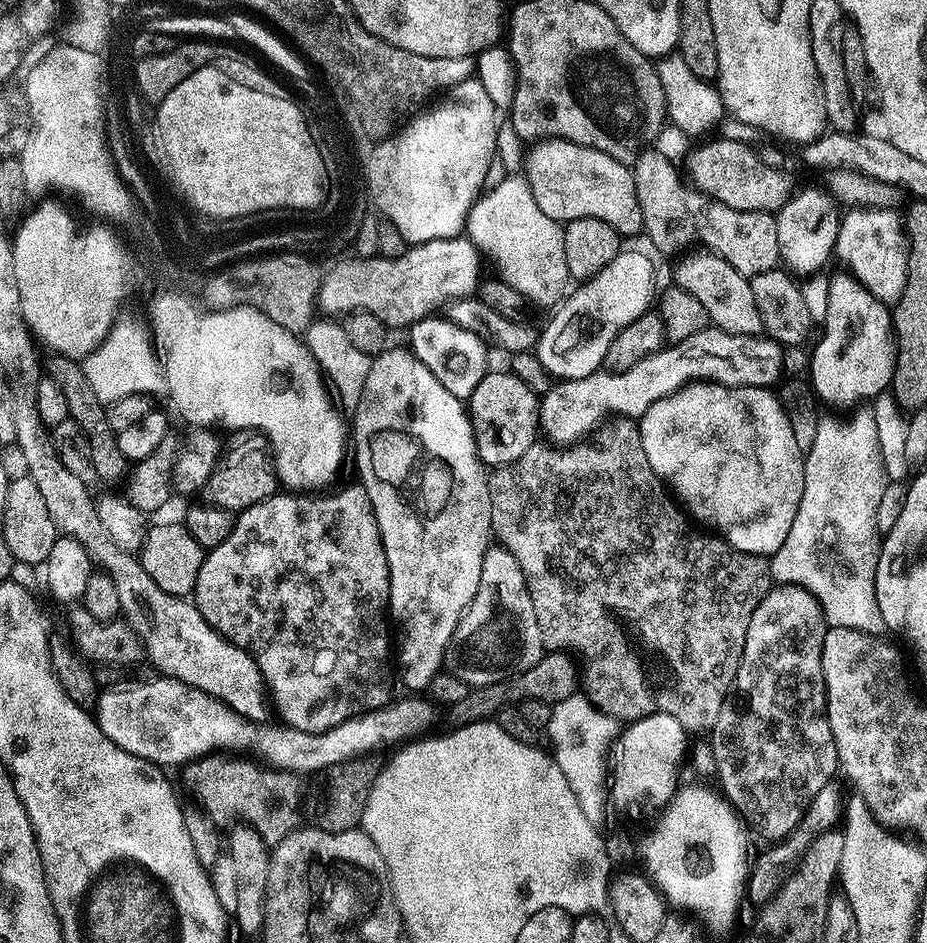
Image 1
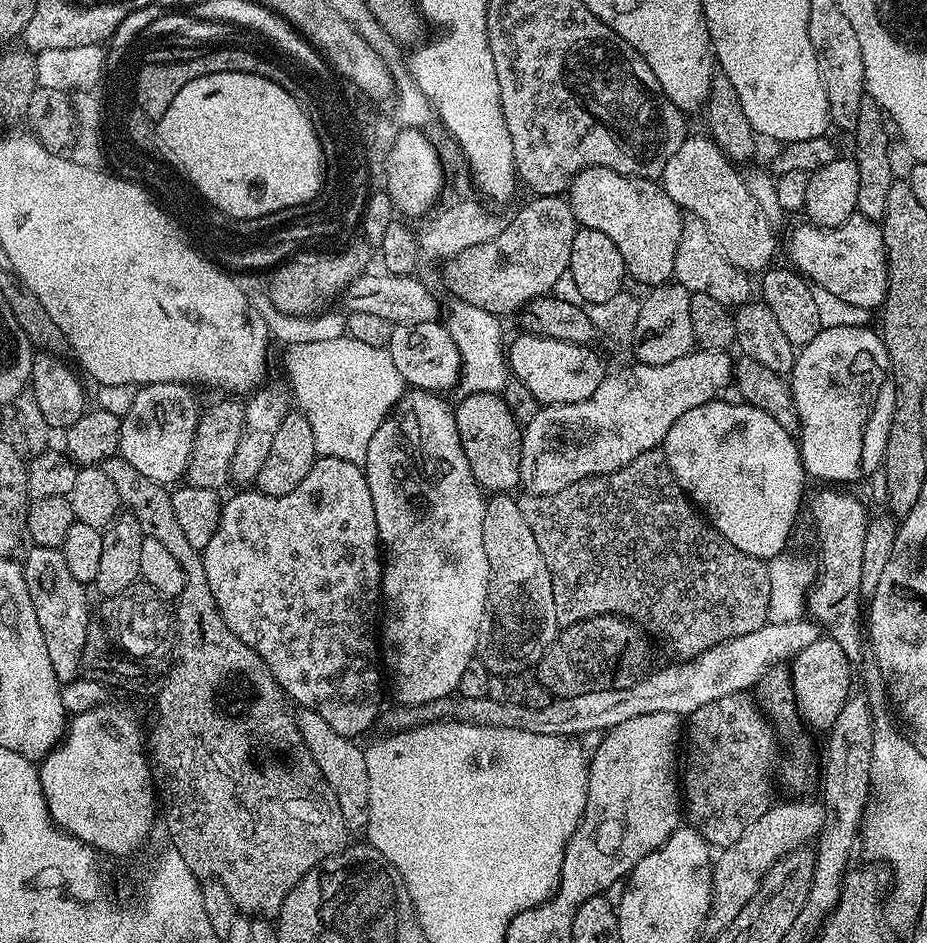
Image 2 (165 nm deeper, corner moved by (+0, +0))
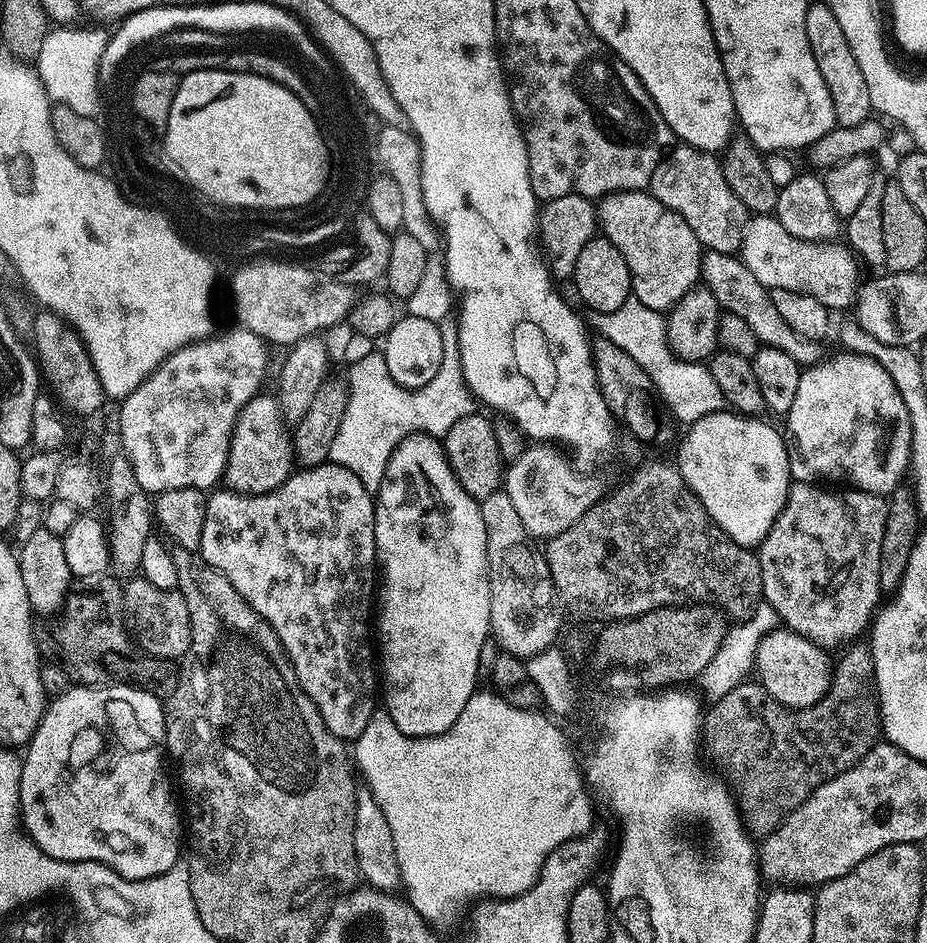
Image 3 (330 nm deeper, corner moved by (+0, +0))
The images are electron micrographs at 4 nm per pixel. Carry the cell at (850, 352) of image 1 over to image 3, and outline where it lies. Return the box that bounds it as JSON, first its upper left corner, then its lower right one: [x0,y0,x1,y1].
[786,354,910,497]

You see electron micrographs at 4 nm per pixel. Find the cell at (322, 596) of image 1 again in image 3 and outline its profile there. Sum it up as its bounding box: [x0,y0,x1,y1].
[200,462,378,742]

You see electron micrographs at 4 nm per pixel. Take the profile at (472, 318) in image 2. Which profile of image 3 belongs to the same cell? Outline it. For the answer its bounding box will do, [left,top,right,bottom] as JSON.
[328,322,474,493]

